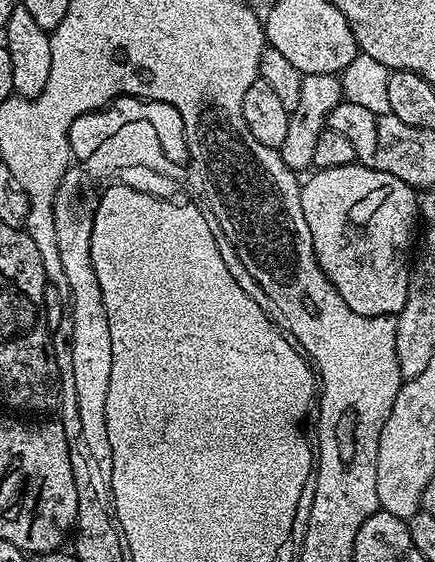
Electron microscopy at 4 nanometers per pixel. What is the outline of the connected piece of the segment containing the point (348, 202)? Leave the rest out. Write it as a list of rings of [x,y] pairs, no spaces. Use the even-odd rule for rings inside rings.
[[[358,161],[314,173],[316,175],[301,187],[301,213],[305,213],[309,233],[313,233],[313,249],[319,268],[327,274],[327,280],[353,313],[365,317],[398,316],[399,311],[405,309],[407,286],[411,280],[407,250],[411,247],[411,238],[417,235],[419,199],[416,188],[401,181],[401,177],[393,177],[393,173],[369,169]]]

